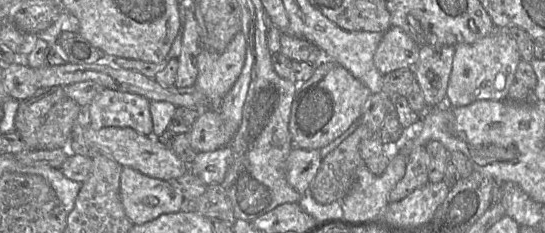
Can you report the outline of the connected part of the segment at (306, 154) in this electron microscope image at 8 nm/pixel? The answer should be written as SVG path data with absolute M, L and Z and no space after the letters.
M293 146L286 159L286 177L288 183L303 194L321 166L322 157L317 149L302 149Z

